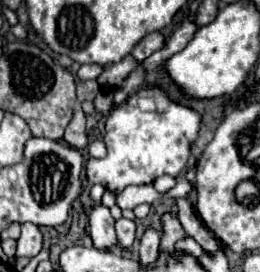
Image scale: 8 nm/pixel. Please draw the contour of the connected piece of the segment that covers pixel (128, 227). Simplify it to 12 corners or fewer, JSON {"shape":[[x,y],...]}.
{"shape":[[130,219],[116,221],[120,251],[134,243],[136,225]]}

